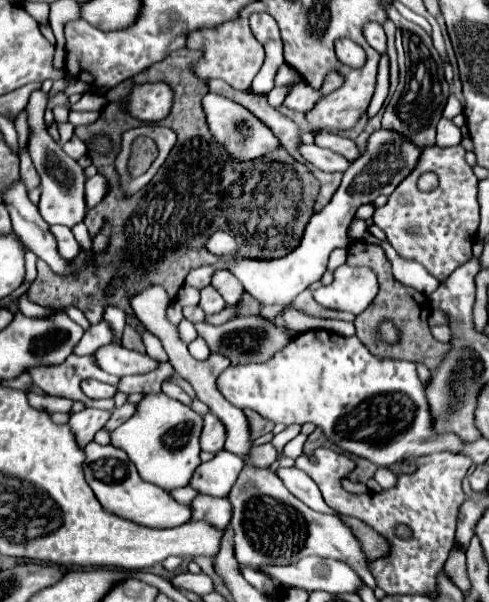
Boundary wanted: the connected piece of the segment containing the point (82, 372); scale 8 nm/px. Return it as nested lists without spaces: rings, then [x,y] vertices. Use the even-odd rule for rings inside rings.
[[[70,355],[62,365],[56,367],[38,367],[30,371],[34,385],[40,387],[50,397],[66,397],[72,401],[81,401],[86,408],[99,408],[112,410],[115,407],[113,399],[94,400],[86,397],[80,388],[80,381],[84,379],[102,379],[110,385],[116,385],[120,377],[102,373],[102,369],[96,369],[94,361],[90,357],[78,357]]]

